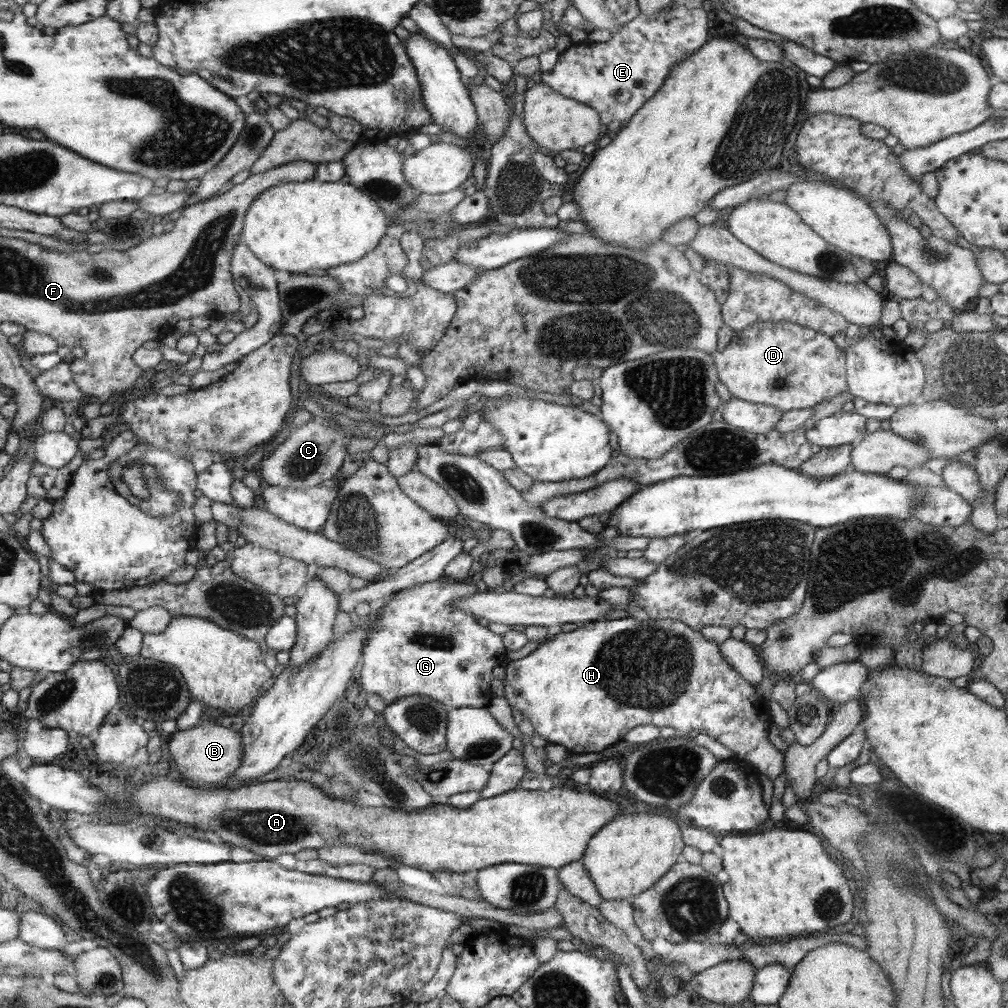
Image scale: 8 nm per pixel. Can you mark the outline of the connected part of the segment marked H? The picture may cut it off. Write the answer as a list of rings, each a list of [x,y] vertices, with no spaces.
[[[633,617],[618,618],[612,620],[597,620],[588,621],[579,624],[578,628],[563,632],[548,638],[546,642],[540,644],[534,651],[526,657],[520,659],[509,659],[505,665],[504,698],[514,710],[522,712],[524,718],[528,718],[534,726],[536,733],[545,739],[548,743],[559,744],[568,748],[570,753],[576,755],[590,754],[590,752],[602,752],[606,748],[617,744],[625,738],[625,735],[634,728],[642,727],[643,725],[656,726],[662,729],[663,727],[672,727],[679,735],[687,735],[693,730],[697,730],[702,734],[712,736],[718,742],[727,746],[738,759],[748,761],[757,771],[765,774],[770,780],[774,780],[785,768],[785,753],[779,751],[770,743],[768,734],[773,723],[773,717],[769,707],[769,703],[764,699],[760,700],[752,683],[742,678],[726,659],[720,654],[719,644],[716,640],[708,641],[702,637],[701,631],[690,628],[685,621],[660,619],[660,620],[637,620]]]

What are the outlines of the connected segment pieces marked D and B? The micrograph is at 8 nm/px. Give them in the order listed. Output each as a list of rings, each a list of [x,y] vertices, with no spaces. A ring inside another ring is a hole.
[[[758,322],[744,331],[735,331],[730,343],[712,355],[720,380],[731,396],[752,404],[770,405],[782,412],[812,408],[849,389],[844,352],[825,333],[805,325]]]
[[[212,720],[189,730],[176,731],[166,737],[164,748],[183,776],[194,782],[224,782],[244,763],[244,738]]]

